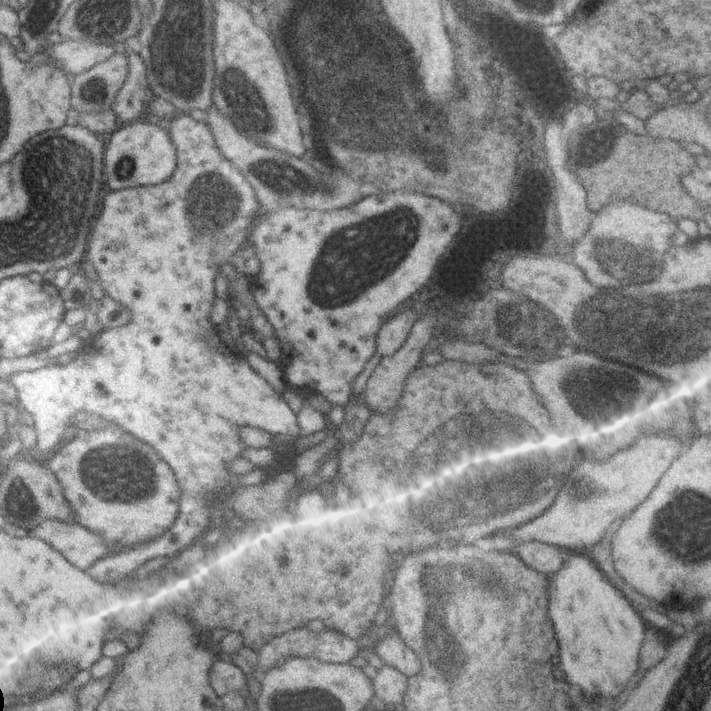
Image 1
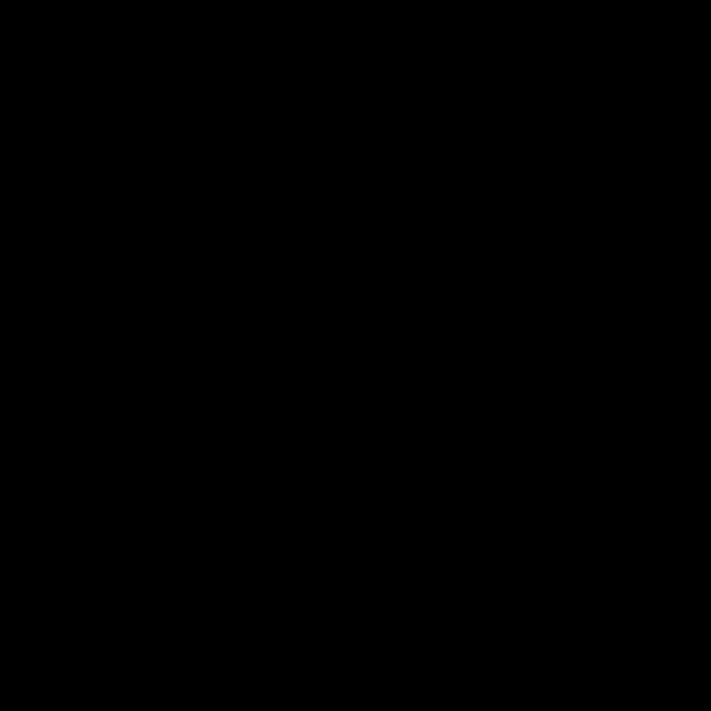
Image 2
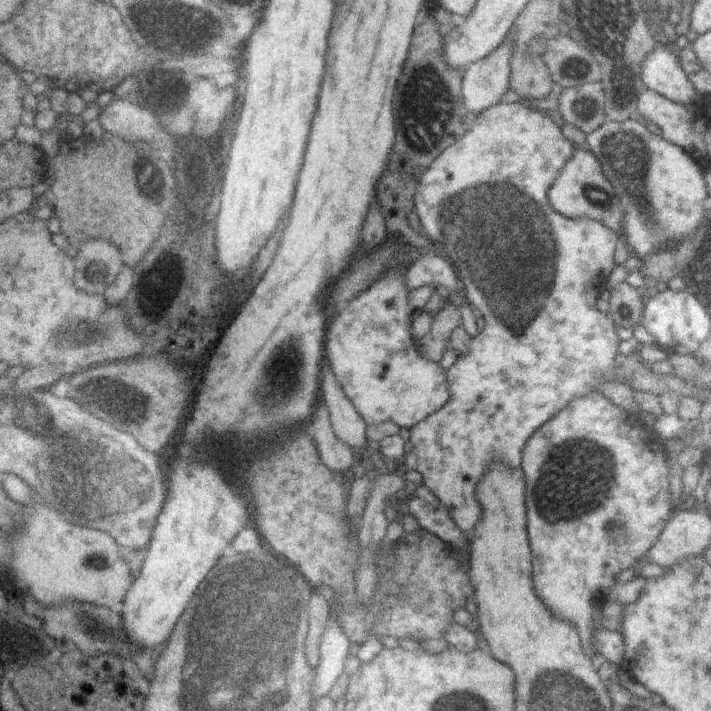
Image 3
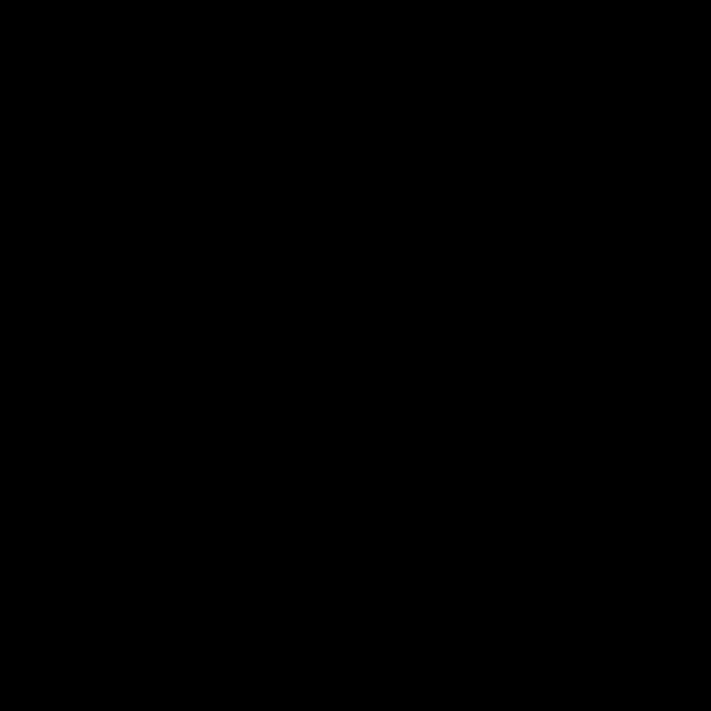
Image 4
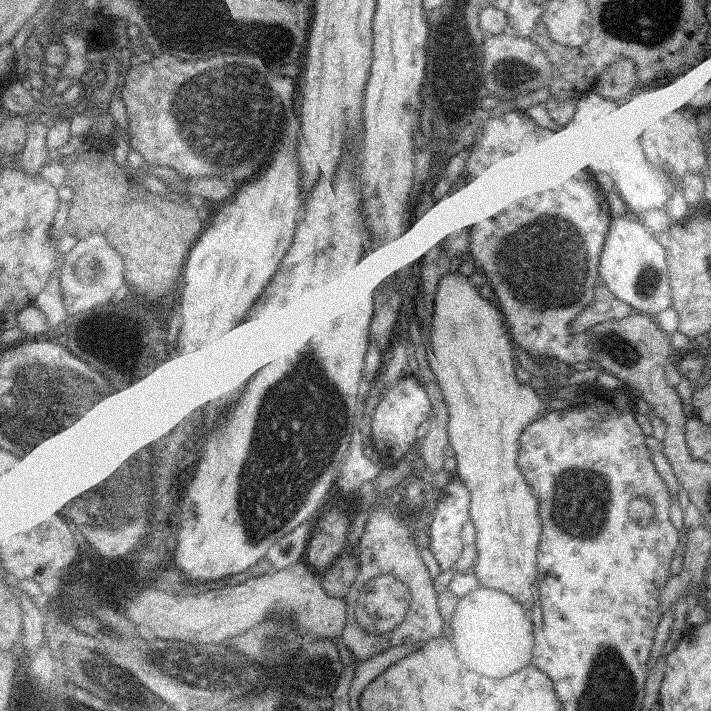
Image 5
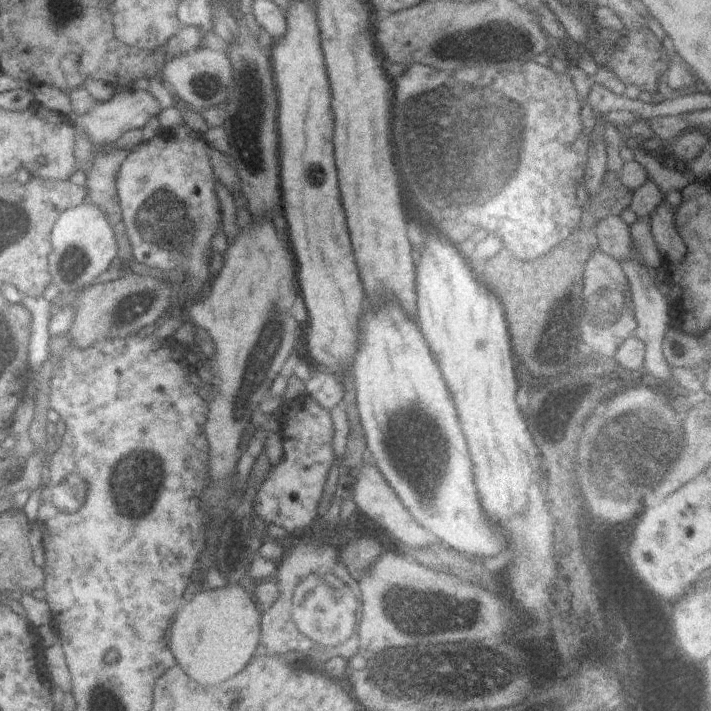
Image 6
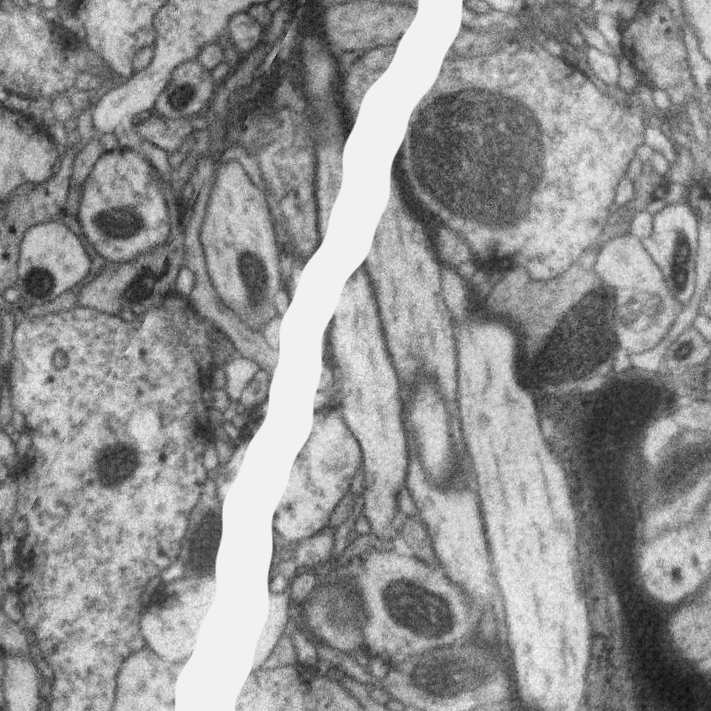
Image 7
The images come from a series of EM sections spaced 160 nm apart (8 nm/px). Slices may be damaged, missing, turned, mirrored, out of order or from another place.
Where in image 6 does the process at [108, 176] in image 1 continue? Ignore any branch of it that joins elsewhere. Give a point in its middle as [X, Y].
[83, 244]

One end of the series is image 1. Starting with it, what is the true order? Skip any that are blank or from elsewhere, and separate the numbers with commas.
1, 3, 5, 6, 7

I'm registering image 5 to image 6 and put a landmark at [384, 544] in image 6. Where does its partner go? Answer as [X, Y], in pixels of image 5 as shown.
[330, 547]

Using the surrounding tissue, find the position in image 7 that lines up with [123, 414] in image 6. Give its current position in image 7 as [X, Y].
[111, 400]

